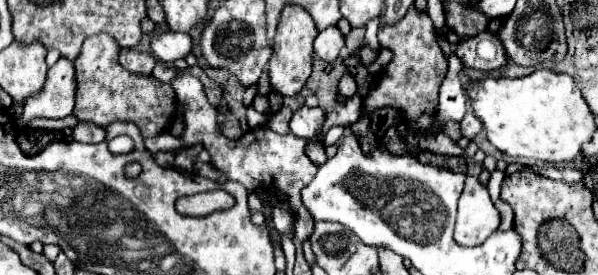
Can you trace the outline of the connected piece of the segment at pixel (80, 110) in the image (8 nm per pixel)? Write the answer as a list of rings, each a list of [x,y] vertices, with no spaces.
[[[108,34],[90,36],[84,42],[80,56],[74,60],[76,80],[78,80],[74,116],[78,120],[94,122],[102,128],[106,128],[116,120],[130,120],[136,122],[144,138],[158,136],[164,130],[168,132],[178,112],[176,110],[178,102],[176,102],[176,94],[172,92],[172,86],[158,82],[152,76],[124,70],[118,62],[118,54],[120,54],[120,46]]]

